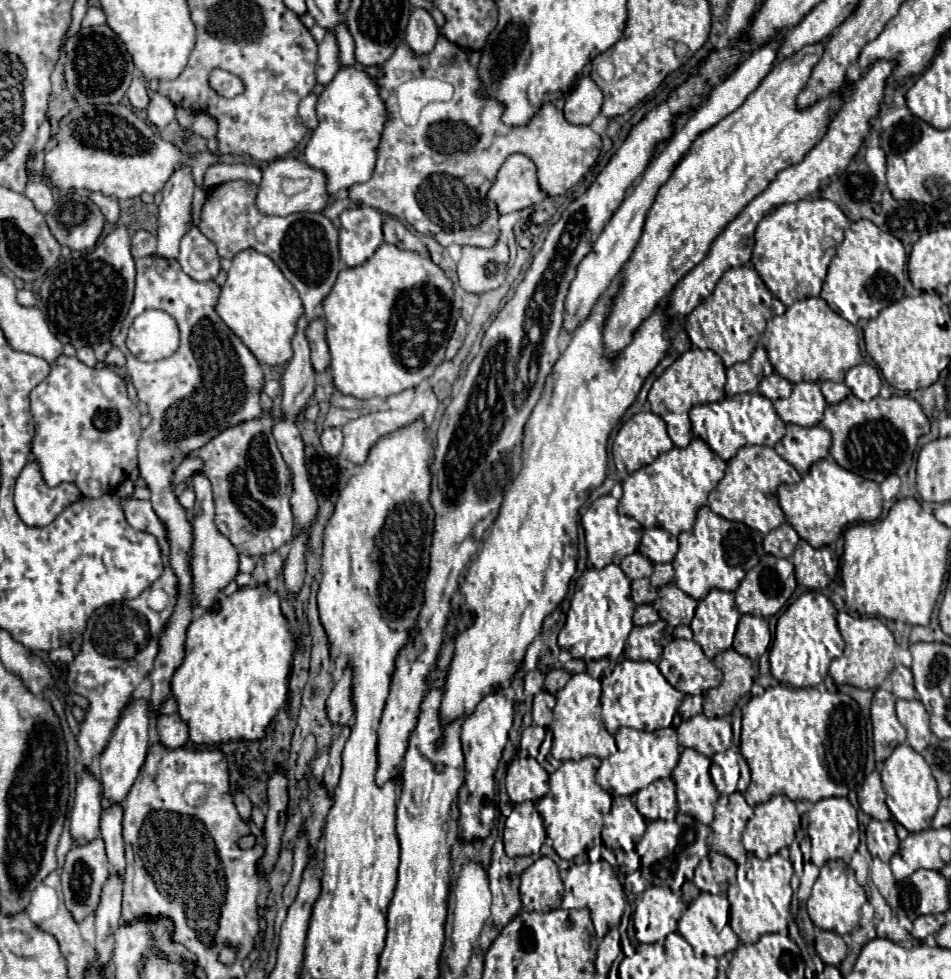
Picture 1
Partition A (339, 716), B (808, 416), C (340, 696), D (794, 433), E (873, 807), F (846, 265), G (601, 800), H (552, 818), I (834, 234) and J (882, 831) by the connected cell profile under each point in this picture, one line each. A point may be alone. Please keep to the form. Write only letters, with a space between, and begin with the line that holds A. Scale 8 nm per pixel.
A C
B
D
E
F
G H
I
J

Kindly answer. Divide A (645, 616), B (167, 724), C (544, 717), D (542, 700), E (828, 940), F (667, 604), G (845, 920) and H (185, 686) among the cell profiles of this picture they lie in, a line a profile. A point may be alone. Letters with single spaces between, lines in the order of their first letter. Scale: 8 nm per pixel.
A
B
C D
E
F
G
H

